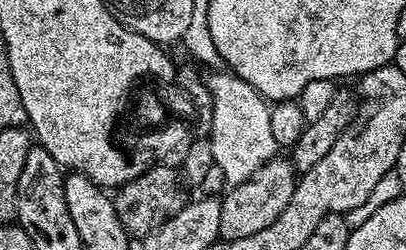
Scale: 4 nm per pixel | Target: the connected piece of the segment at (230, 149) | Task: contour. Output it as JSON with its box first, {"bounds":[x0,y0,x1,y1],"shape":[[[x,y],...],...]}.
{"bounds":[207,72,277,186],"shape":[[[221,72],[210,73],[213,75],[207,78],[207,85],[213,96],[213,124],[209,137],[212,144],[212,158],[213,163],[223,171],[226,185],[238,186],[253,176],[263,164],[276,157],[277,130],[271,126],[271,108],[268,101],[253,86],[232,72],[217,73]]]}

